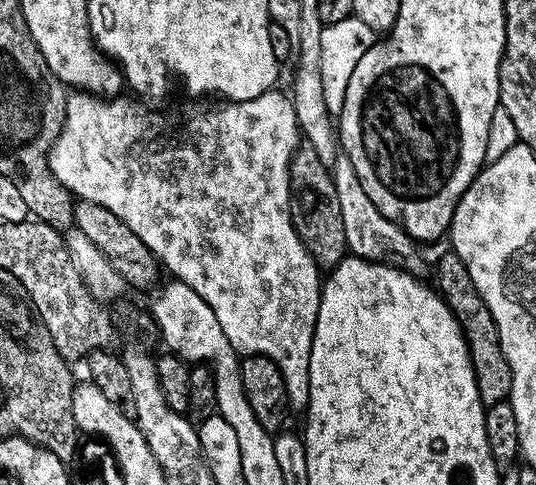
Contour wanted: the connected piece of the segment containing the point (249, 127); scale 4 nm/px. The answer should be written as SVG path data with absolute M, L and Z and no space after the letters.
M75 90L67 97L67 117L63 123L61 134L56 138L52 152L47 158L51 173L57 182L67 188L72 197L79 200L97 202L97 206L105 206L105 210L113 210L145 246L153 253L156 260L164 269L171 271L170 275L176 280L185 282L217 314L217 322L221 322L221 330L225 330L225 338L240 354L254 354L268 356L275 360L285 378L287 402L292 409L306 409L309 402L309 354L313 346L313 330L317 322L319 309L319 294L321 291L321 269L315 260L307 253L306 246L295 232L293 211L291 212L291 194L293 195L292 180L290 178L290 164L296 148L301 143L301 133L297 114L293 110L293 102L286 91L272 90L261 94L257 98L248 100L232 100L220 103L220 108L211 108L208 112L195 112L187 120L187 125L180 132L175 132L175 120L163 112L154 112L143 104L130 104L123 98L100 98L90 92Z

